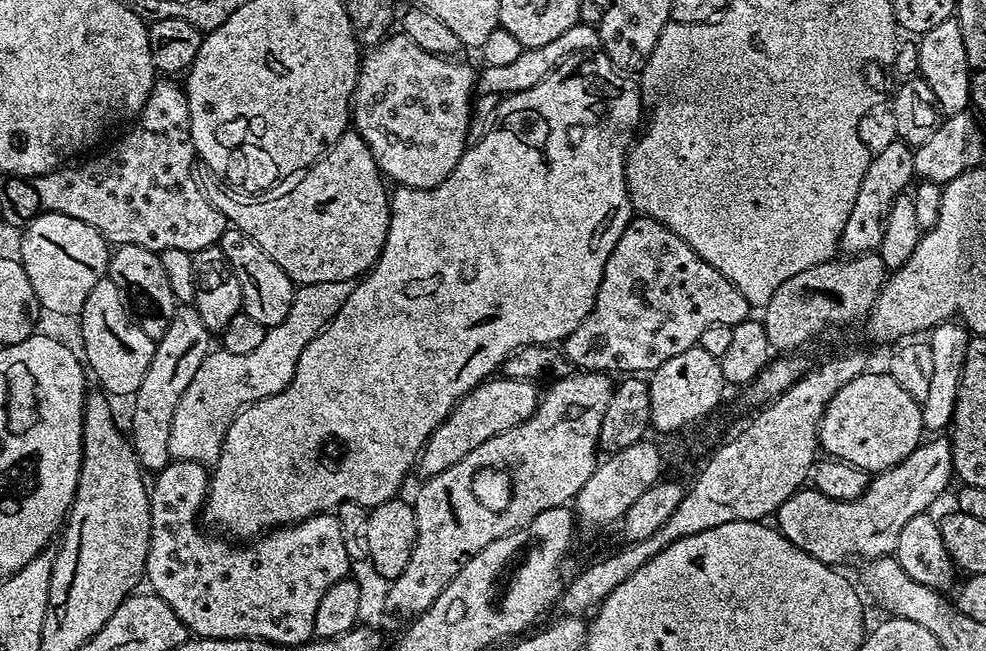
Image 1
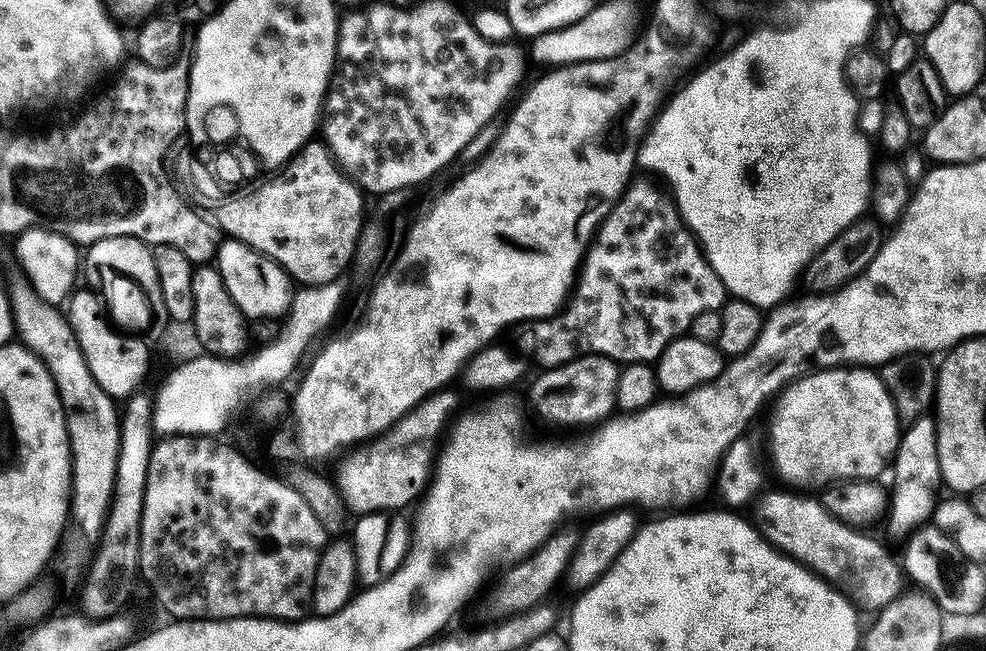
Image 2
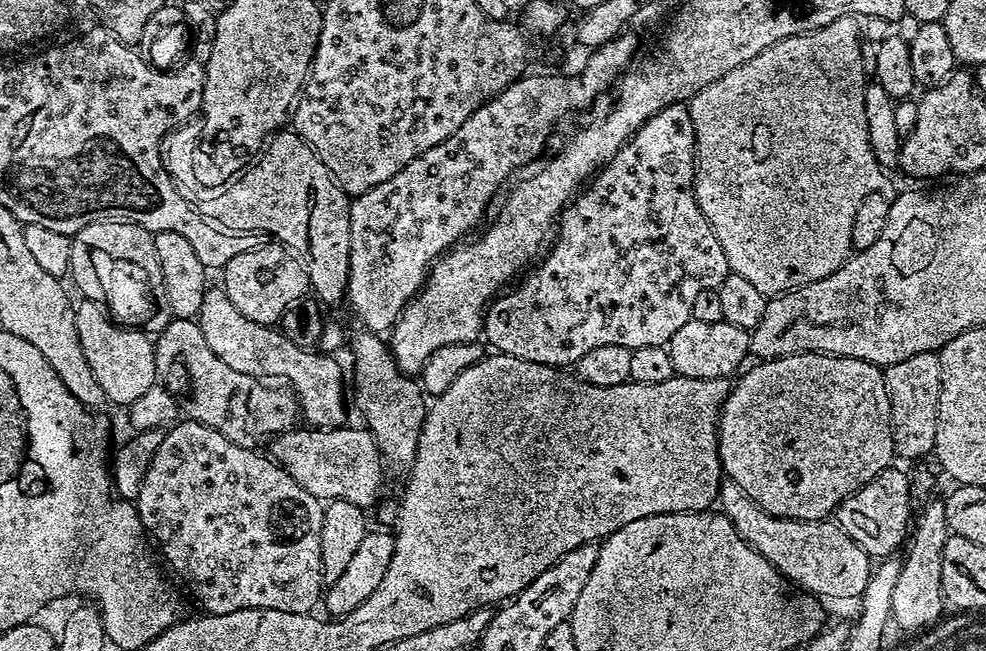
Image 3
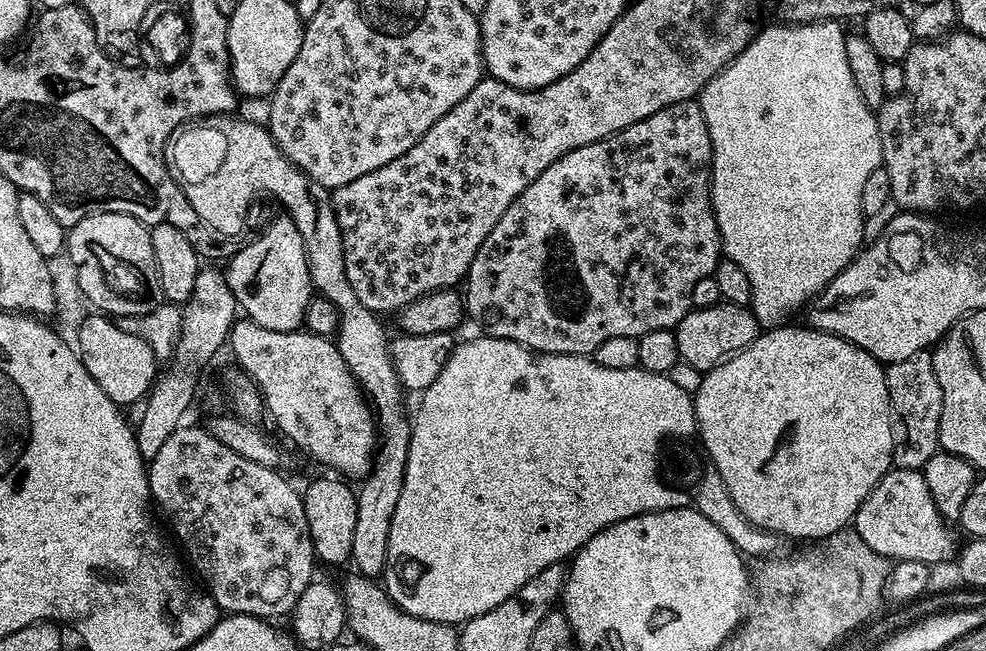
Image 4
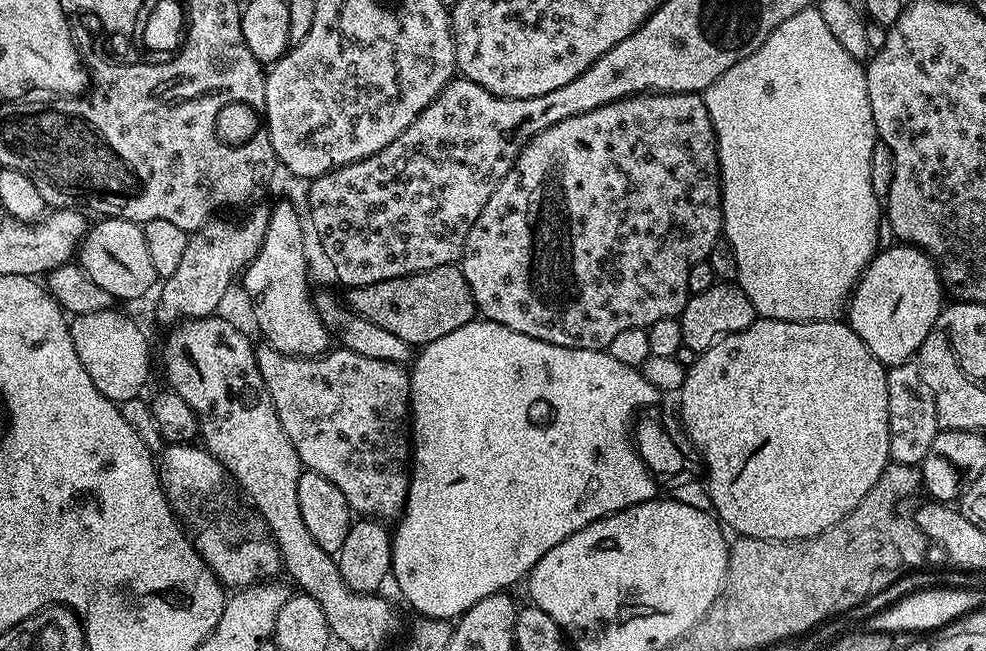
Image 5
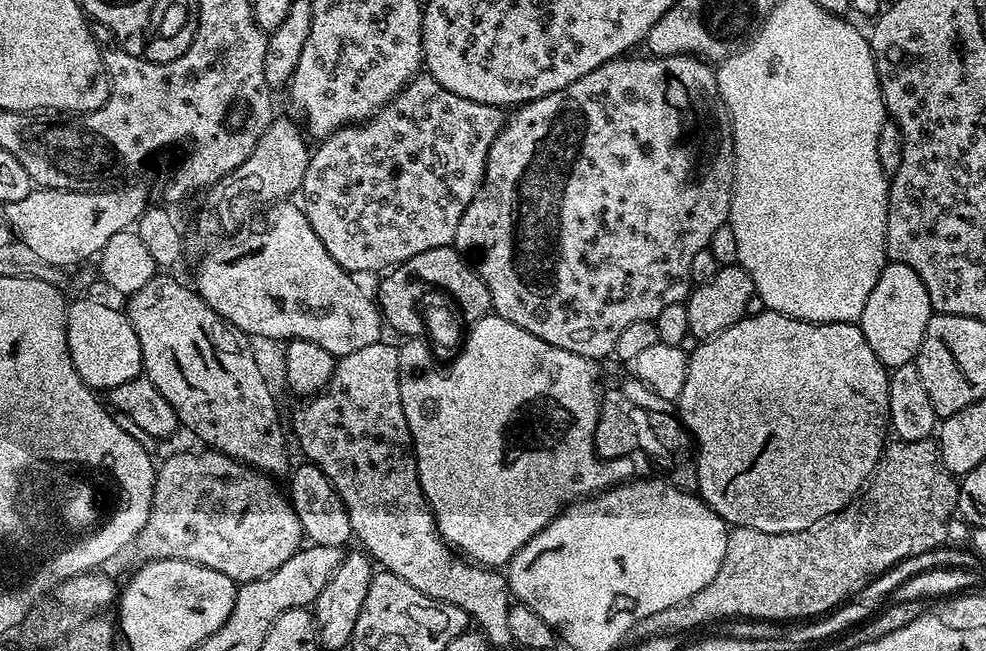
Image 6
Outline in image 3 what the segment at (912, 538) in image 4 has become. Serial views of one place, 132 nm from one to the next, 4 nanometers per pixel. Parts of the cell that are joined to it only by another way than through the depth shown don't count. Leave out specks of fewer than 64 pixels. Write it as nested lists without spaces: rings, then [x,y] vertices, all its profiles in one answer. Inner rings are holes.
[[[890,466],[882,470],[882,474],[866,482],[866,486],[847,496],[834,513],[842,531],[872,558],[883,558],[899,553],[910,536],[910,521],[914,516],[910,476],[907,471],[904,473],[902,469],[896,467]]]

